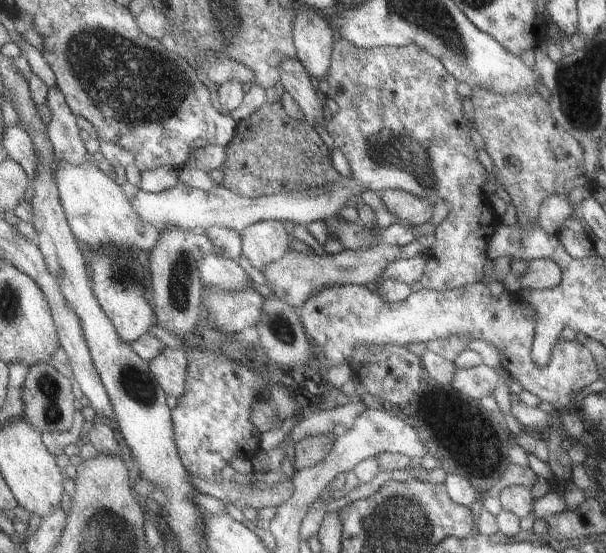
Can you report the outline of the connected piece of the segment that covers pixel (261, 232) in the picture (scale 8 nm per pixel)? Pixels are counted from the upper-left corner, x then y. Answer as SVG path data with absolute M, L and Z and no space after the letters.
M258 220L242 229L242 255L260 270L290 250L290 235L278 220Z

